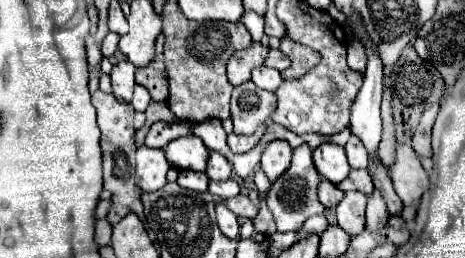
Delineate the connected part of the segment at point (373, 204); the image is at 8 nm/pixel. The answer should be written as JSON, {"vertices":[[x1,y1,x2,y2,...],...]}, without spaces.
{"vertices":[[372,192,368,196,368,206,366,206,366,230,380,230,388,224,388,210,386,210,386,204,380,196,380,192]]}

